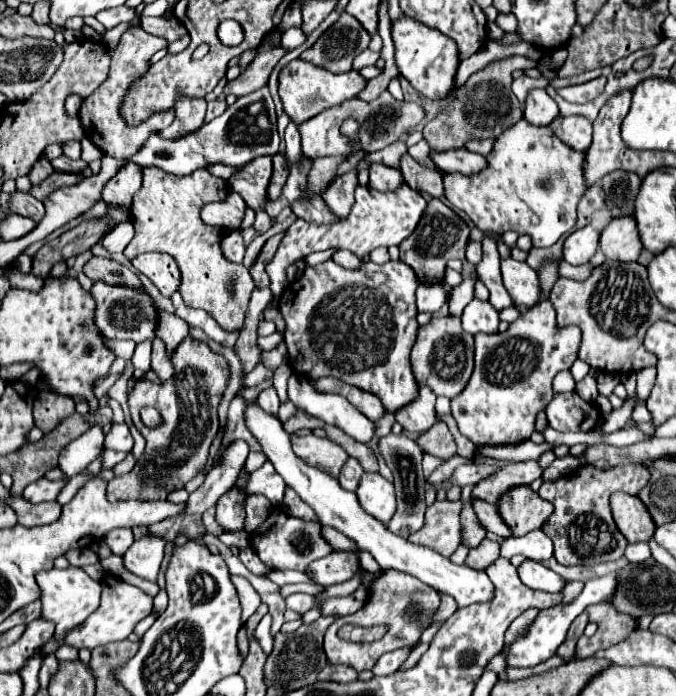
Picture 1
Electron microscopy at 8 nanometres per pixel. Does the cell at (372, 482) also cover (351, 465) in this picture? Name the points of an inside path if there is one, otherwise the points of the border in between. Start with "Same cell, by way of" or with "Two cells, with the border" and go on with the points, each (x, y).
Two cells, with the border (355, 492), (357, 490), (357, 487), (359, 486), (359, 479), (363, 476), (364, 472)

